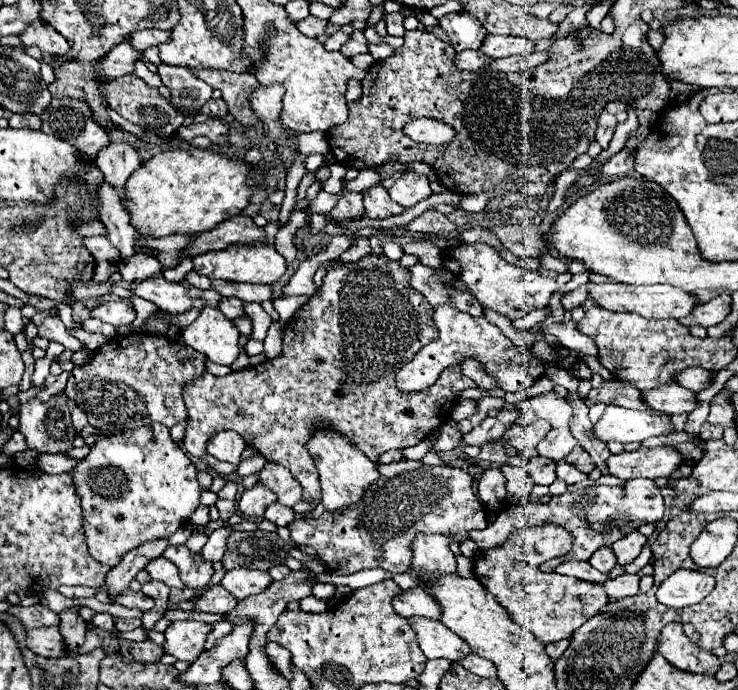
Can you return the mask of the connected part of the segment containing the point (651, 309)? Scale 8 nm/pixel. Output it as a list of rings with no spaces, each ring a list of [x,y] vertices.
[[[618,282],[590,284],[588,300],[612,312],[636,312],[644,318],[684,318],[696,306],[690,294],[676,290],[674,286],[666,286],[666,284],[654,284],[654,286],[628,286],[628,284],[618,284]]]

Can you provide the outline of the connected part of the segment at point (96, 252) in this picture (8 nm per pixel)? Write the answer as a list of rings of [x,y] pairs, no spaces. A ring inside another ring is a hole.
[[[88,236],[84,238],[84,246],[88,248],[88,252],[94,256],[94,260],[108,260],[108,262],[118,262],[120,260],[120,252],[116,246],[112,246],[112,242],[108,242],[106,236]]]

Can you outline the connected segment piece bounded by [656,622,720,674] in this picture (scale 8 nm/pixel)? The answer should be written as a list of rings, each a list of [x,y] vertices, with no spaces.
[[[666,624],[658,636],[658,652],[678,670],[696,672],[696,674],[716,674],[720,660],[696,646],[682,630],[682,624]]]

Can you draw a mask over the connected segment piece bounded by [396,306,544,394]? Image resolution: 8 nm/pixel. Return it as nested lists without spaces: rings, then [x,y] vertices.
[[[438,306],[434,310],[434,324],[438,328],[438,340],[434,340],[432,344],[424,346],[410,362],[406,362],[402,366],[402,370],[396,374],[396,388],[404,394],[412,394],[412,392],[420,392],[430,388],[442,374],[444,368],[448,366],[456,366],[462,364],[466,358],[478,358],[484,366],[486,372],[498,378],[498,386],[506,392],[518,392],[528,388],[530,384],[534,384],[538,378],[544,376],[544,366],[542,362],[538,362],[532,354],[522,354],[512,340],[508,340],[494,324],[490,324],[484,316],[480,318],[472,318],[466,312],[460,312],[452,306]]]

